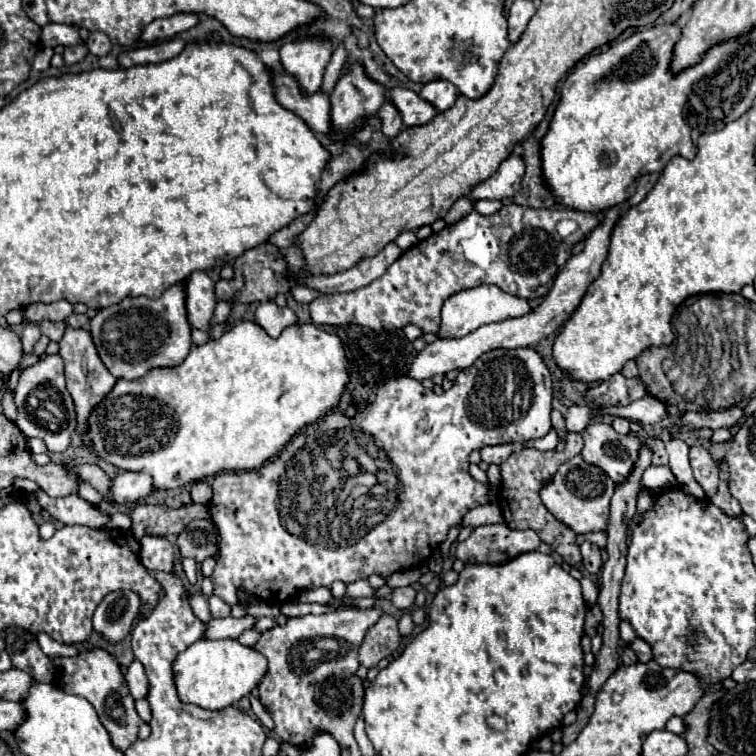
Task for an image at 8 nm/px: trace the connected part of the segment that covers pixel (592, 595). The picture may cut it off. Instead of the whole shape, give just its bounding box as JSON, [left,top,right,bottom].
[582,578,598,608]

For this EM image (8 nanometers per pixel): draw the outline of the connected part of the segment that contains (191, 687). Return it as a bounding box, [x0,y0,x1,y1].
[172,640,266,710]

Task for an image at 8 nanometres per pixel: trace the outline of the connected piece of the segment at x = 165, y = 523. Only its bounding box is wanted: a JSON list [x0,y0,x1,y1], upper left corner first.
[130,504,210,540]

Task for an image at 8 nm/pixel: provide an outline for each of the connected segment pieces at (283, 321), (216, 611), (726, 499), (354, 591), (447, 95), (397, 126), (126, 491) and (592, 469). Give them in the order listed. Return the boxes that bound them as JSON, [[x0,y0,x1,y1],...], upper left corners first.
[[256,302,296,338],[210,596,230,618],[710,460,742,516],[348,580,374,596],[420,80,458,112],[378,100,402,138],[110,472,152,504],[540,454,616,534]]

